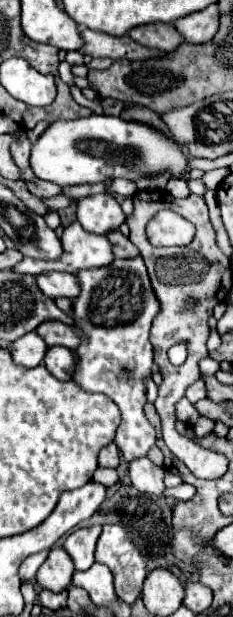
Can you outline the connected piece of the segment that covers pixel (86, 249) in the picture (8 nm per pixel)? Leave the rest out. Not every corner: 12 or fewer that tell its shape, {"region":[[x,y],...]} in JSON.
{"region":[[78,222],[64,228],[62,256],[24,257],[16,272],[44,274],[92,270],[114,260],[108,238]]}

